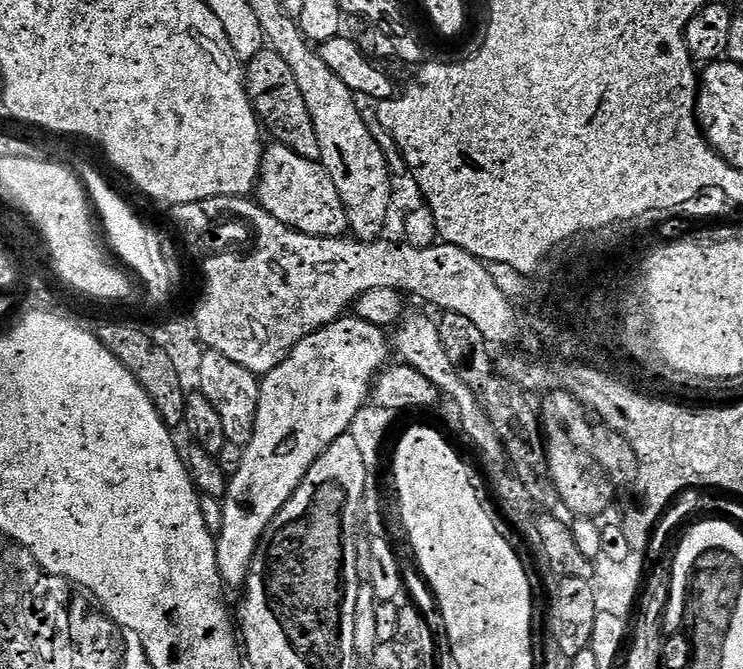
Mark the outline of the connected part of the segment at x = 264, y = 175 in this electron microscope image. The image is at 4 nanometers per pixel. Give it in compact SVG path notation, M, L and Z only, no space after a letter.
M275 142L269 143L260 157L260 179L254 189L255 199L278 222L311 236L343 237L349 231L346 210L335 190L334 182L323 165L307 160L294 150Z

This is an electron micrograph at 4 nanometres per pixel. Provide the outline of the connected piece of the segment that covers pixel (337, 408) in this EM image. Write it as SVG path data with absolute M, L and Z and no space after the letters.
M345 314L339 320L335 320L332 324L327 324L322 330L318 330L314 334L310 334L298 342L294 346L294 350L281 362L274 370L263 373L260 383L260 401L257 406L257 416L254 422L253 438L247 447L243 449L241 458L241 466L237 472L230 476L228 482L228 492L222 497L224 504L224 513L220 516L220 532L216 536L216 557L220 566L220 578L224 581L229 589L240 588L248 580L248 571L252 568L252 559L256 556L256 547L261 547L262 541L265 539L268 527L272 524L275 516L283 513L286 502L296 493L296 488L304 481L310 469L314 466L314 462L330 447L332 443L345 435L349 431L351 423L354 422L355 415L358 414L360 408L365 407L369 403L370 393L373 391L373 385L376 378L380 375L382 369L389 363L388 350L390 354L390 336L383 327L372 325L368 321L364 321L355 314Z

